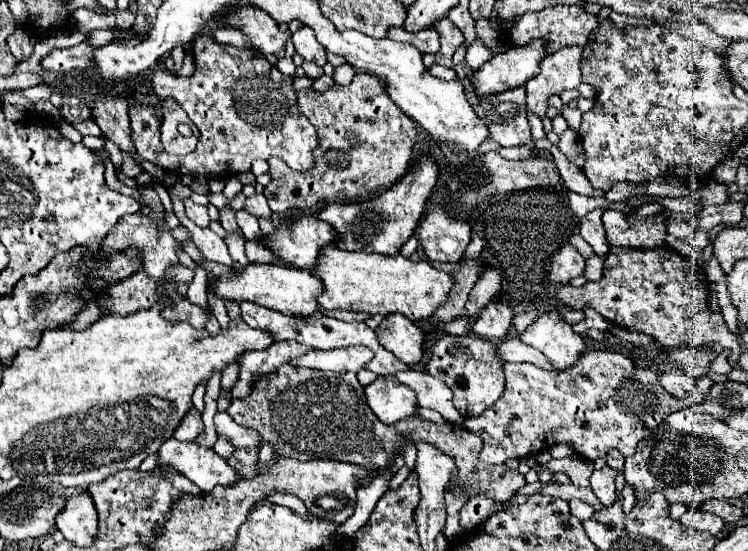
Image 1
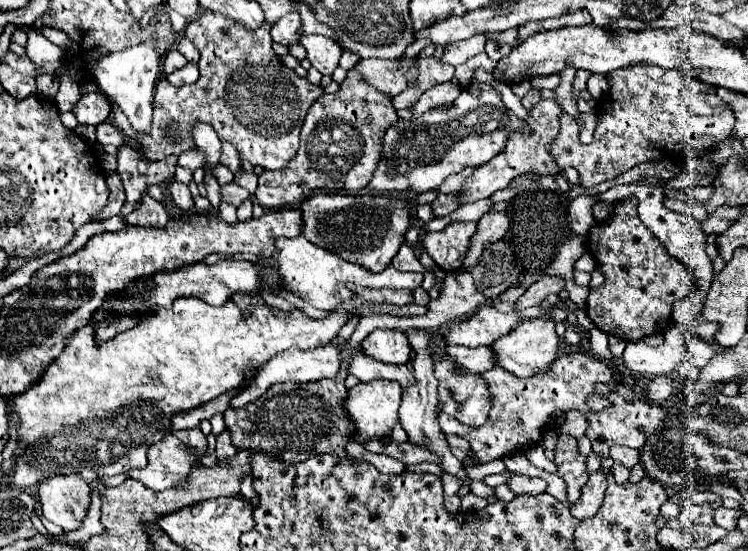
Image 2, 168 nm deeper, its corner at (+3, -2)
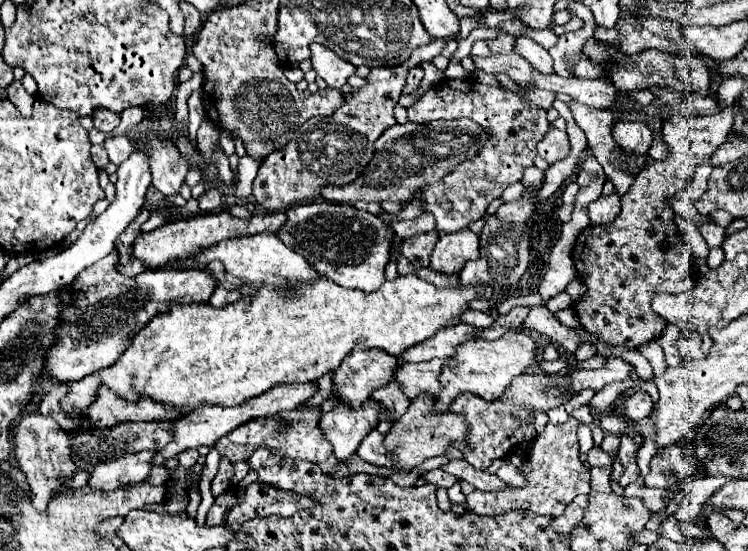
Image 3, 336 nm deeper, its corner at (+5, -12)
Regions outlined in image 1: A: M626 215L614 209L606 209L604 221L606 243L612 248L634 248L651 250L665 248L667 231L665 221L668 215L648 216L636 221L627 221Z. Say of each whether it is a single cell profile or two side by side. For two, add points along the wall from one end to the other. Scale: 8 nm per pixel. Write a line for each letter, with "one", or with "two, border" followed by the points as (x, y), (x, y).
A: one

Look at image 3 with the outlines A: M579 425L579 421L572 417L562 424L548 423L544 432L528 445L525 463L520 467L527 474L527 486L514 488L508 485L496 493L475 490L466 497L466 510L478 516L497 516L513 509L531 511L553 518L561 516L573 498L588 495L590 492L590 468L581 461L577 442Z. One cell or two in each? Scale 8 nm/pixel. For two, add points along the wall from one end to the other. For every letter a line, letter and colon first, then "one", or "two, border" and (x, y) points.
A: one

